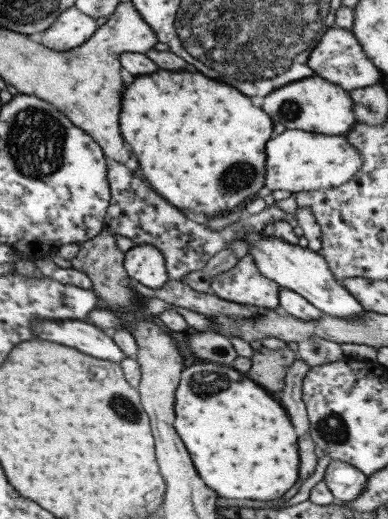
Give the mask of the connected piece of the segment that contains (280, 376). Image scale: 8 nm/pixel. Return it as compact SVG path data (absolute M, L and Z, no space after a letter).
M261 347L253 350L250 358L249 370L245 373L251 380L261 384L269 392L280 392L284 387L286 370L293 364L297 357L290 349L271 350Z

